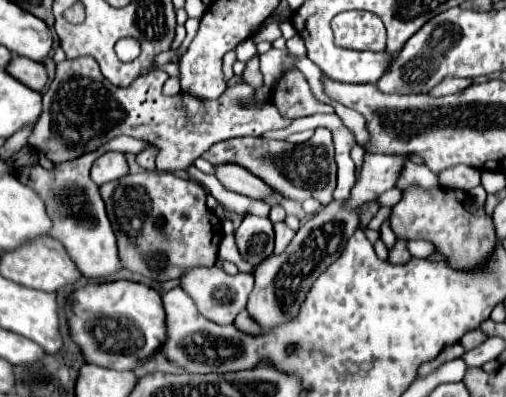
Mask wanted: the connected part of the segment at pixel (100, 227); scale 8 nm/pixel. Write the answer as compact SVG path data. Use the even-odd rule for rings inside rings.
M94 151L94 155L82 155L82 159L74 159L70 163L56 165L56 171L46 171L44 167L20 167L16 169L16 175L22 183L30 185L38 195L42 195L46 209L50 211L54 219L54 231L52 237L56 237L66 251L70 251L70 257L74 263L78 263L80 271L88 279L100 279L110 277L124 269L120 257L118 257L118 245L114 229L108 221L104 203L98 193L98 185L90 179L90 167L96 157L100 157L100 151Z

